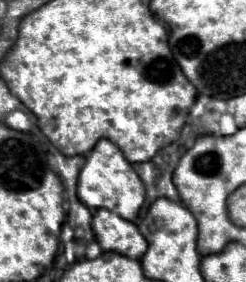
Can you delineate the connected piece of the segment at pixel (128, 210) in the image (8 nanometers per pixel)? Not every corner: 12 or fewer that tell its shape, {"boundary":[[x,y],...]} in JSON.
{"boundary":[[100,140],[78,176],[88,208],[134,220],[144,184],[110,140]]}

